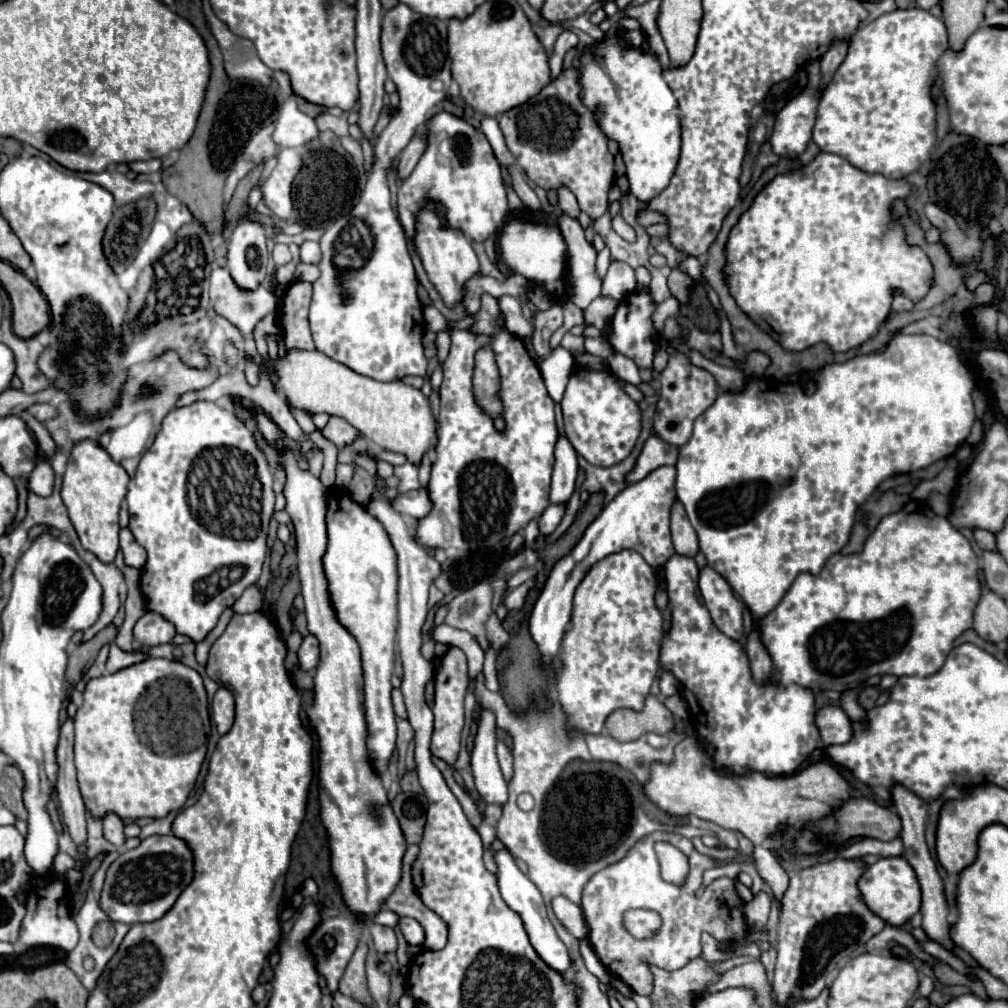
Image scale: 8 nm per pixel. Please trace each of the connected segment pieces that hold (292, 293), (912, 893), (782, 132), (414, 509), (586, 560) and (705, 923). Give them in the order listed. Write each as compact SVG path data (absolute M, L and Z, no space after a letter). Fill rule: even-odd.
M296 282L286 290L280 308L280 326L286 338L286 348L314 350L308 328L308 306L312 298L310 282Z
M902 856L880 858L876 864L868 866L858 880L858 890L862 894L864 904L886 924L892 926L902 926L920 910L920 884L912 866L908 866Z
M808 86L802 94L792 98L778 112L776 126L770 136L770 146L776 156L798 158L806 150L812 138L816 106L818 106L816 90Z
M424 488L410 490L406 494L398 494L390 498L390 506L400 514L422 518L424 514L428 514L428 494L424 494Z
M660 466L654 472L650 472L644 480L626 486L604 510L600 516L586 528L582 540L576 544L576 548L556 562L552 568L546 586L542 594L538 596L532 612L530 612L530 636L538 646L540 652L540 666L550 668L552 660L558 654L560 640L568 628L570 612L572 612L572 596L582 580L582 576L588 572L588 568L598 562L600 558L616 552L616 550L634 550L638 552L652 568L662 566L672 554L672 538L670 538L670 506L676 500L674 492L674 480L676 480L676 468L674 466Z
M652 832L644 838L640 838L628 854L606 866L604 870L596 872L582 892L582 910L588 924L588 940L600 958L600 962L618 978L624 978L628 986L632 986L632 992L636 994L650 994L652 992L652 970L650 966L658 966L664 970L678 970L684 964L688 964L692 958L700 954L700 932L710 932L716 940L740 940L746 938L748 928L744 924L742 914L728 914L724 910L706 910L702 908L700 900L694 896L696 890L702 884L702 872L706 868L716 866L716 862L708 856L702 856L696 852L692 842L680 834L674 832ZM656 842L670 842L672 846L682 846L682 852L688 856L690 872L684 880L684 884L670 884L664 882L660 876L658 860L654 854ZM628 908L648 908L662 916L660 930L646 940L636 940L624 926L622 926L622 914Z

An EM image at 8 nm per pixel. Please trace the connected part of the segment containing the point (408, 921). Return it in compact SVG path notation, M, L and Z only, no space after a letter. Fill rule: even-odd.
M400 918L400 930L410 946L424 946L424 928L414 918Z

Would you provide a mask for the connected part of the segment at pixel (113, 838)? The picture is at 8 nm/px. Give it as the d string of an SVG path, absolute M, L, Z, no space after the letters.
M108 814L108 818L104 820L104 836L106 840L110 840L114 846L122 848L126 842L124 836L124 822L120 818L116 818L116 814Z

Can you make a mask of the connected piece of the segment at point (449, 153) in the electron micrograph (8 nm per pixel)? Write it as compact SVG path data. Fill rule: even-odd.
M440 110L426 120L426 150L418 160L412 178L402 182L398 188L396 210L406 240L416 238L418 212L428 202L442 206L444 224L448 228L460 230L474 242L486 242L504 222L508 212L508 196L502 170L488 138L464 118L446 110ZM472 156L476 156L476 162Z

